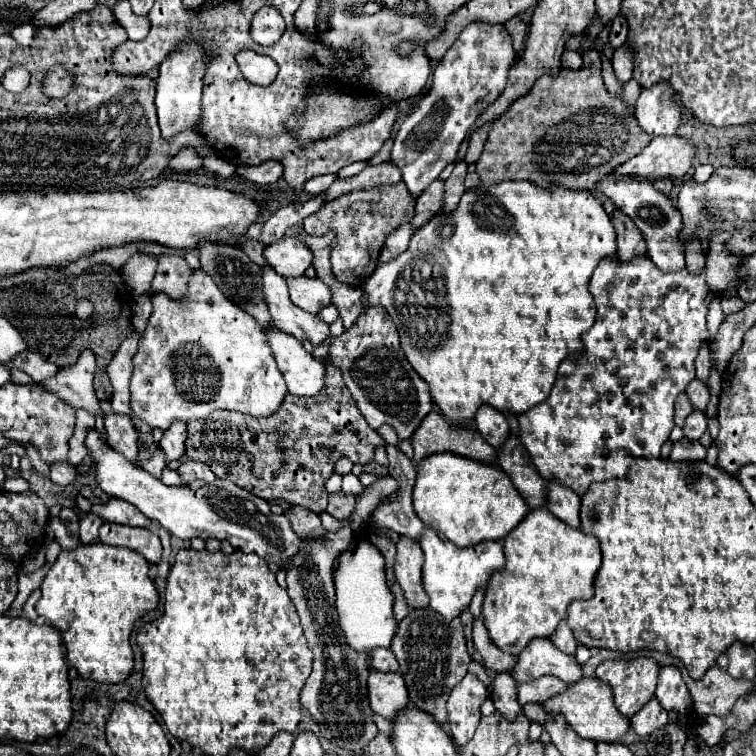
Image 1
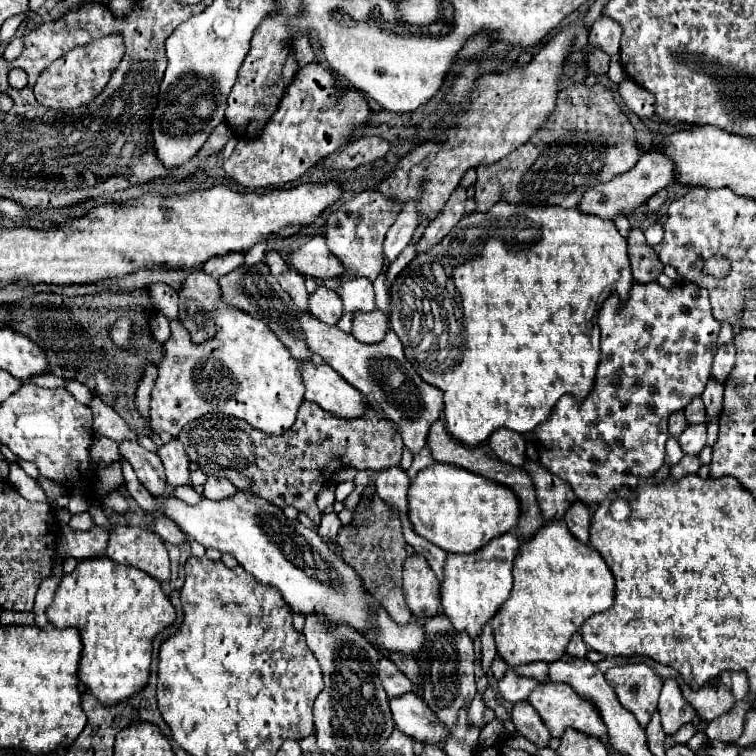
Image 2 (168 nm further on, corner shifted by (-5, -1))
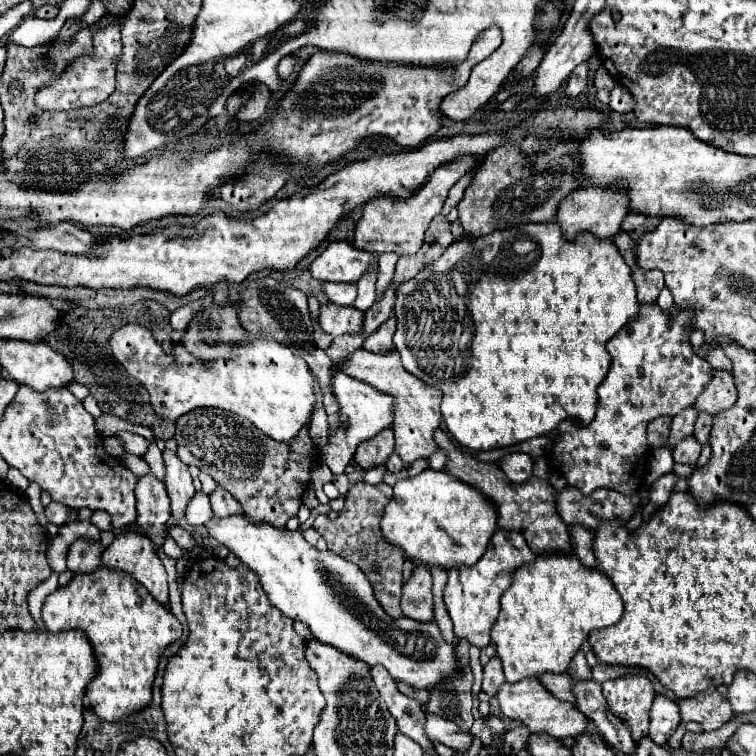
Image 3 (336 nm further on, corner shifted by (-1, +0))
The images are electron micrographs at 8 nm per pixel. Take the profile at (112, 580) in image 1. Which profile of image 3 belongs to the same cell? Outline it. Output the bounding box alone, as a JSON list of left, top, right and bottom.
[43,567,183,723]

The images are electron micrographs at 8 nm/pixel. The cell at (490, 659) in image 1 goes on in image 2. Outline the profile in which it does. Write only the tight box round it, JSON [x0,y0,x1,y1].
[513,662,547,682]

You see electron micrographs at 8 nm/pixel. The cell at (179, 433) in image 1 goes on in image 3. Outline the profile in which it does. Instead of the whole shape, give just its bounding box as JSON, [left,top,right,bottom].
[163,449,197,519]

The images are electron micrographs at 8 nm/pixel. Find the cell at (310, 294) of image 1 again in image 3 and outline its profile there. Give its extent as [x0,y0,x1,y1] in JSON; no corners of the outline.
[319,303,363,337]

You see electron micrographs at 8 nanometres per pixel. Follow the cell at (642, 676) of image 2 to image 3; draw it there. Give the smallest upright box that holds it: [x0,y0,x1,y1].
[603,675,655,741]

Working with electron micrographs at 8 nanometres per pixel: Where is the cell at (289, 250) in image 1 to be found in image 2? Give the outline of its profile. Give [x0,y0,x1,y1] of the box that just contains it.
[287,236,343,280]

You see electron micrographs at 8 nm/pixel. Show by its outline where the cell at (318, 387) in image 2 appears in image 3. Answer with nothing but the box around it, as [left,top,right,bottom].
[319,371,395,475]

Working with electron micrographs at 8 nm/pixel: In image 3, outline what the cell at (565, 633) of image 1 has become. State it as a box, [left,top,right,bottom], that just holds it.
[567,649,591,681]

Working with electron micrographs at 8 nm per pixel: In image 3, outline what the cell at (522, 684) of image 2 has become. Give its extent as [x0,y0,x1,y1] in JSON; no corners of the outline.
[483,655,505,697]

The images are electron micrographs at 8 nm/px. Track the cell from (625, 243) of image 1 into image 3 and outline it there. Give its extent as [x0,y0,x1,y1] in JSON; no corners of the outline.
[633,267,665,303]

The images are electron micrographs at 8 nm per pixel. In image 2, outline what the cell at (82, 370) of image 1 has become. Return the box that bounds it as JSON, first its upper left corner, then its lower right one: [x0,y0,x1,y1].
[89,396,137,442]

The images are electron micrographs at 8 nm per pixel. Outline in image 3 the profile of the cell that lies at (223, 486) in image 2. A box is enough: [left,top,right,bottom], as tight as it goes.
[211,487,243,517]

